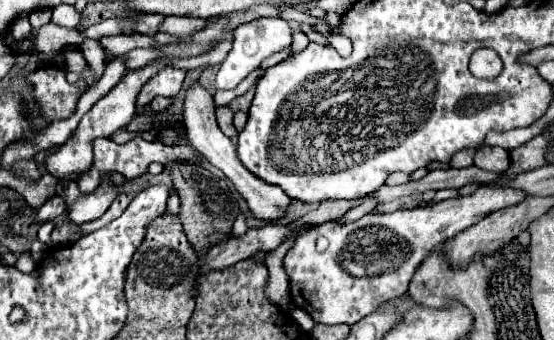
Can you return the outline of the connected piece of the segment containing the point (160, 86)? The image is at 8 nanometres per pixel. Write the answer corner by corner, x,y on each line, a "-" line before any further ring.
165,68
157,76
153,76
139,92
137,96
137,110
145,104
149,104
155,96
177,96
177,92
183,86
183,80
187,76
187,70
181,68

